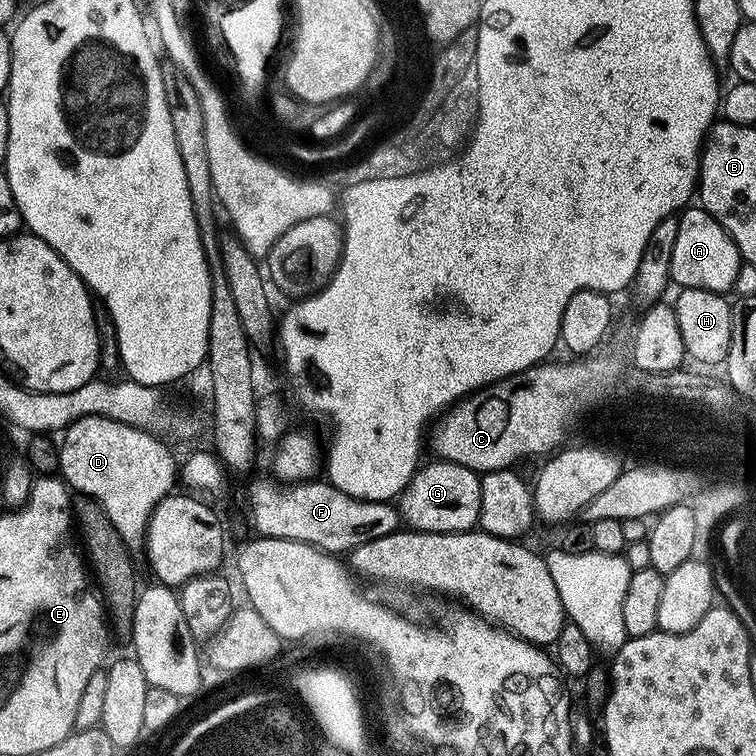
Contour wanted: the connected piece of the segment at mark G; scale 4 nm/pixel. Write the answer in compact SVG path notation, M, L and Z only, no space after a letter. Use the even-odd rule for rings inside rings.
M437 459L436 464L425 463L417 467L412 481L407 484L398 497L399 519L414 532L470 532L480 523L482 490L480 489L481 473L461 464L450 464Z

